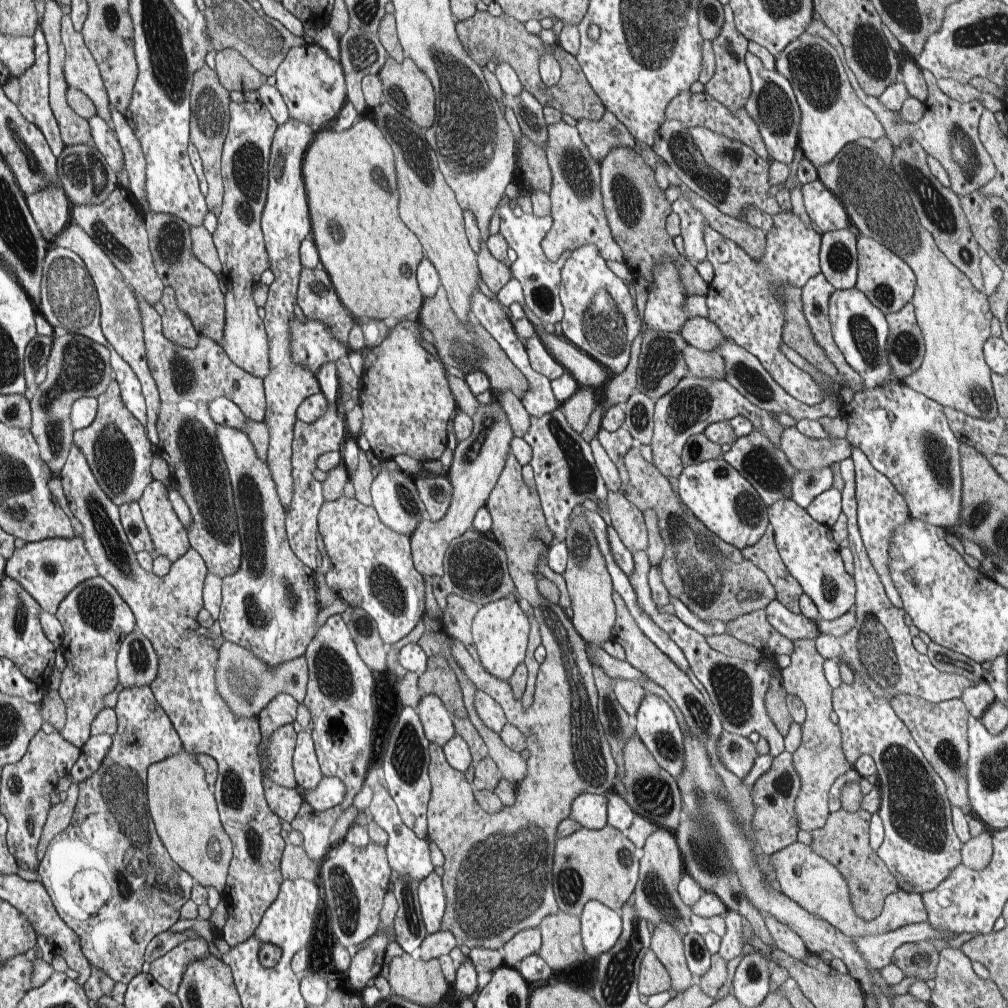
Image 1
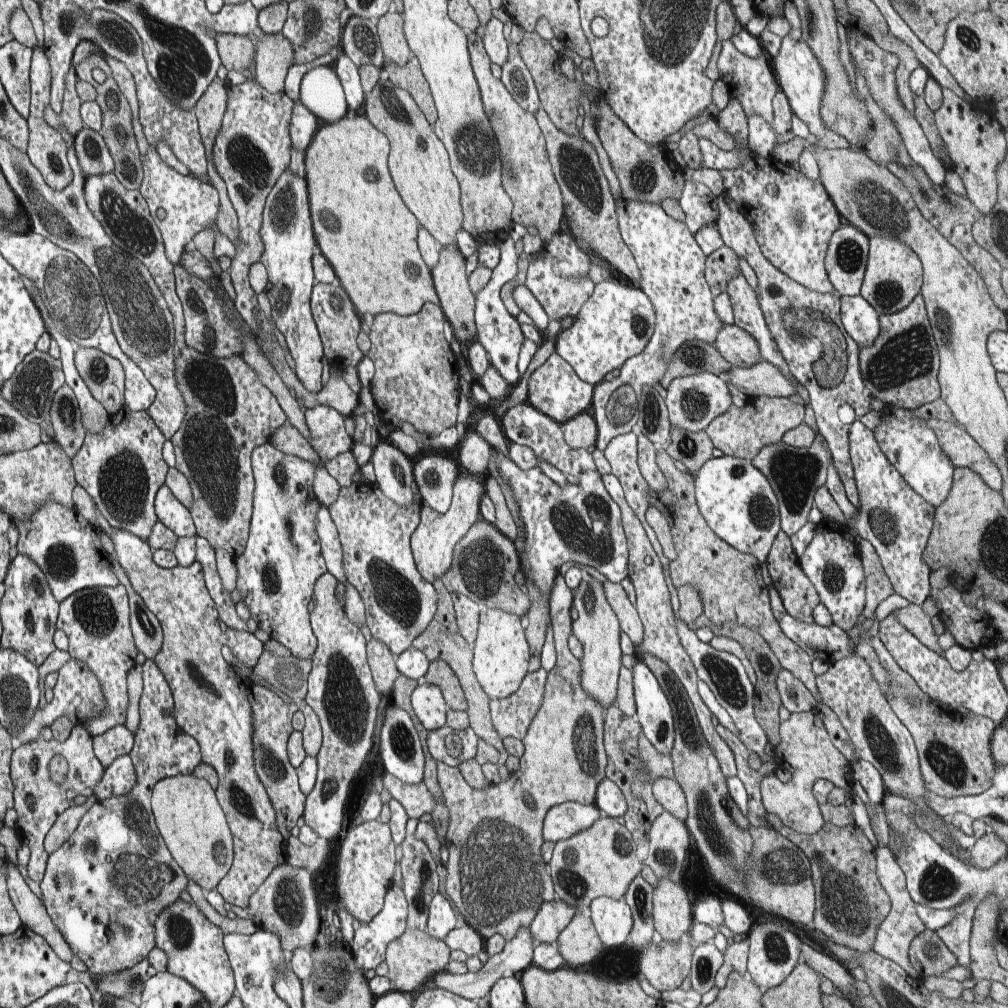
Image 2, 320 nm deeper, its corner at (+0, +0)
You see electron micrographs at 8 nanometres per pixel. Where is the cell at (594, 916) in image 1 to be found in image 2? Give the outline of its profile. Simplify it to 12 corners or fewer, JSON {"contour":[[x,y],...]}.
{"contour":[[595,899],[589,914],[606,948],[626,944],[633,915],[625,900]]}

